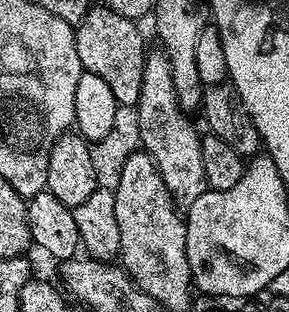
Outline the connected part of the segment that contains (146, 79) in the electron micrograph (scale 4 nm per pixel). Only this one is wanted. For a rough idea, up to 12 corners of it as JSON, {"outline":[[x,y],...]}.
{"outline":[[149,50],[134,108],[139,146],[177,208],[209,190],[202,135],[163,50]]}

